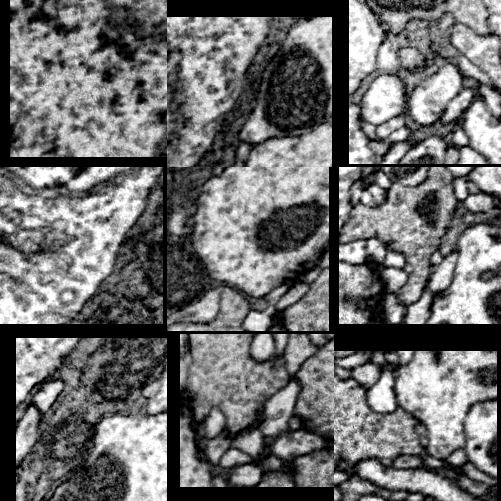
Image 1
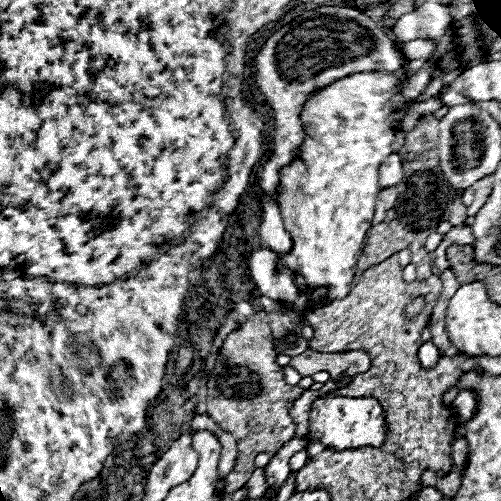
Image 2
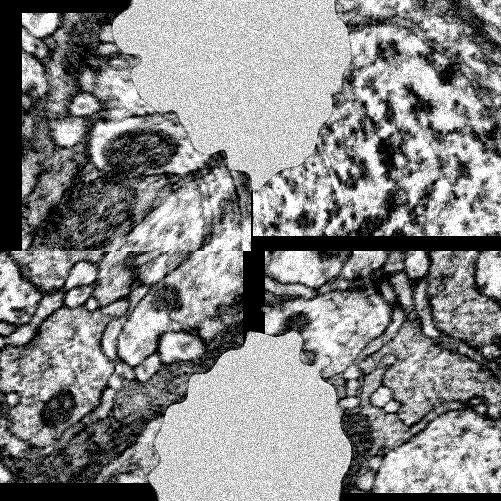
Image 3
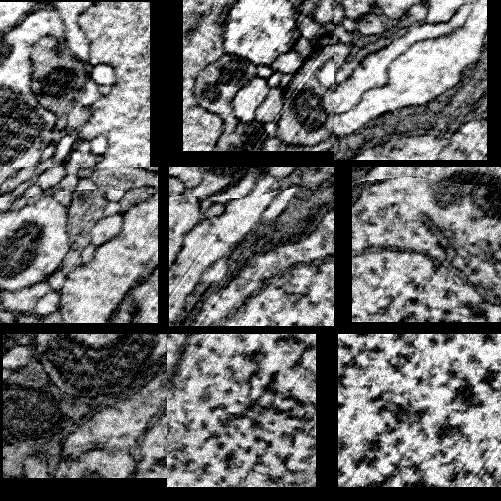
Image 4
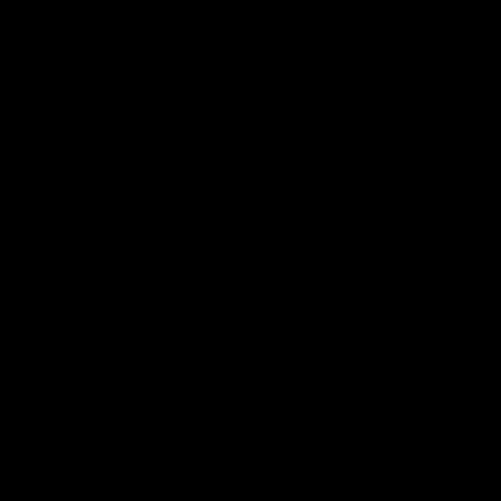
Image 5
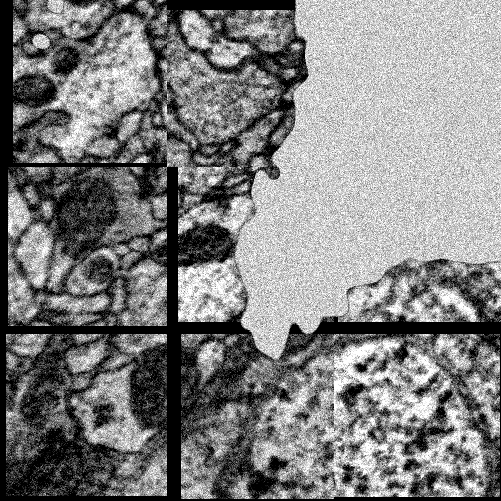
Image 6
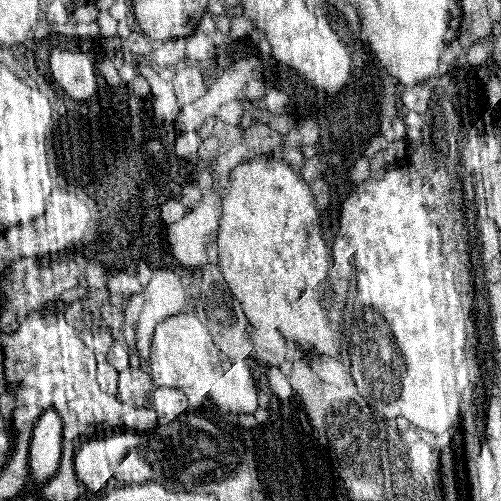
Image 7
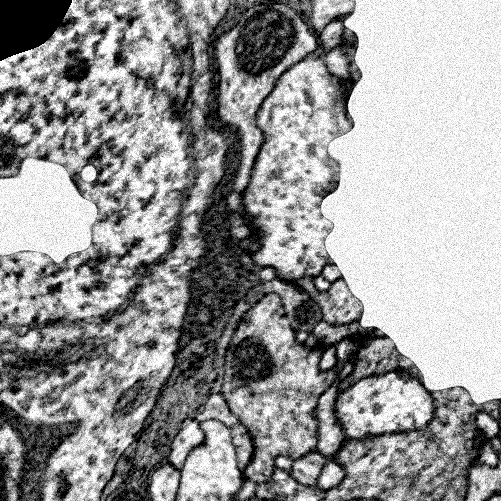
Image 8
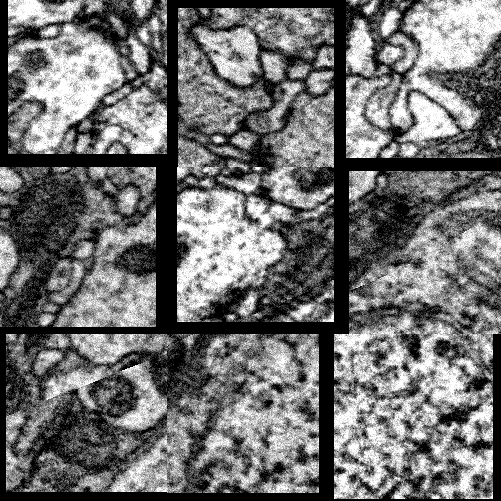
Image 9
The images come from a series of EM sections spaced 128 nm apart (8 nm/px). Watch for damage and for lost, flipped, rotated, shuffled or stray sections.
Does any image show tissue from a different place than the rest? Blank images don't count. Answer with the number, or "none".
7

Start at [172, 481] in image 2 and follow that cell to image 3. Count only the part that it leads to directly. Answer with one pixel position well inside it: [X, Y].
[150, 366]

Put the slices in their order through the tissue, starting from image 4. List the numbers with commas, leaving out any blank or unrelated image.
4, 2, 8, 3, 9, 6, 1

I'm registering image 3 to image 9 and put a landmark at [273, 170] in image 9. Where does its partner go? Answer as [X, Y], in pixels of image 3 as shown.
[17, 410]

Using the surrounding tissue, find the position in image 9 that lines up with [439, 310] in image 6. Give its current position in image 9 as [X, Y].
[471, 321]

